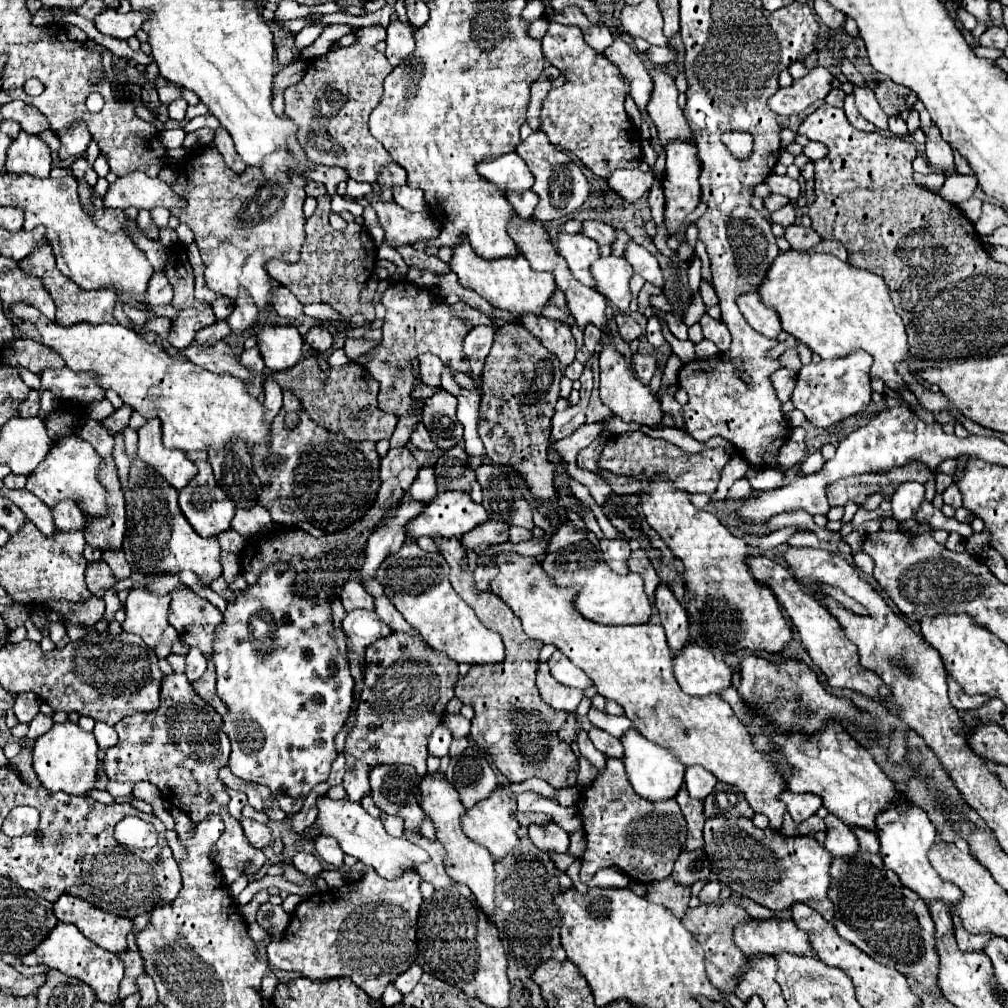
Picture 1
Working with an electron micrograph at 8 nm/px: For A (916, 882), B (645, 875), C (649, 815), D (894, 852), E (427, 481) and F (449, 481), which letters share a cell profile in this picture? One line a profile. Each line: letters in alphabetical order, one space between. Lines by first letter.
A D
B C
E
F

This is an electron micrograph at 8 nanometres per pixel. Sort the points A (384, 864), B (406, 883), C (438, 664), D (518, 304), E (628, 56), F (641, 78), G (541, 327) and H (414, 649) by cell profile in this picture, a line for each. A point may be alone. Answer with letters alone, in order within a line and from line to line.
A
B
C H
D
E F
G

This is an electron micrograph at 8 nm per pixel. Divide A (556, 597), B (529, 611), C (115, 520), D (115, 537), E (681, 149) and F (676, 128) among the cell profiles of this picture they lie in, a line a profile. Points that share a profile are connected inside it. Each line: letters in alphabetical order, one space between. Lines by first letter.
A B
C D
E
F

